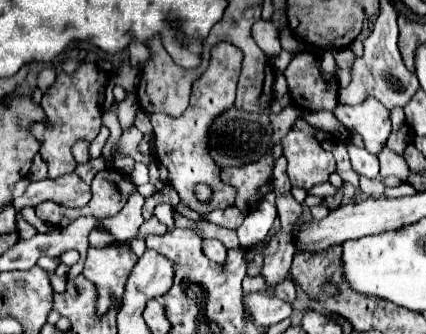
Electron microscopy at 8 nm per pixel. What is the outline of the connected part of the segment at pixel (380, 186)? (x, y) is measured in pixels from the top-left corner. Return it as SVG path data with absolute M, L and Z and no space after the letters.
M360 177L360 191L368 195L382 195L388 185L396 185L396 183L390 183L390 179L384 177L374 177L374 179Z

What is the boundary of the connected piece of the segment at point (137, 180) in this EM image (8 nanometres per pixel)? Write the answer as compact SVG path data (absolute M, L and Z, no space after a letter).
M136 162L130 177L131 177L131 181L136 186L140 186L140 185L148 183L149 182L148 167L141 162Z

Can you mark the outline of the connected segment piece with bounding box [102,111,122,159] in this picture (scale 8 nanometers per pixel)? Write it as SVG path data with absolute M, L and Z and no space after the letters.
M106 111L106 113L102 115L102 123L110 129L110 139L108 139L108 143L106 143L104 157L106 157L106 159L112 159L110 151L112 151L114 143L118 141L118 137L122 135L122 129L120 129L120 123L118 123L118 117L116 117L116 111Z

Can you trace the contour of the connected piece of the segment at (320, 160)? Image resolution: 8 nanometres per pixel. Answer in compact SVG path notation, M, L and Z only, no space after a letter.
M298 119L296 125L282 139L284 157L288 161L286 175L292 187L310 189L316 183L328 181L328 175L336 171L336 161L332 155L334 145L322 145L322 131L308 127L304 119Z

